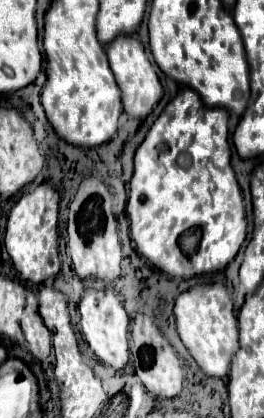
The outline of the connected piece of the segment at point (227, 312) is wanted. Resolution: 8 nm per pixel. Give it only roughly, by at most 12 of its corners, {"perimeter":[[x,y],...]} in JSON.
{"perimeter":[[220,282],[196,284],[174,304],[198,366],[228,376],[238,318]]}

